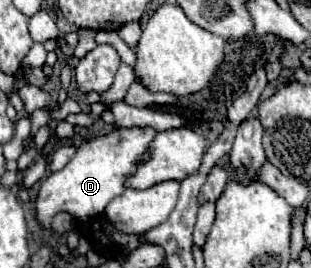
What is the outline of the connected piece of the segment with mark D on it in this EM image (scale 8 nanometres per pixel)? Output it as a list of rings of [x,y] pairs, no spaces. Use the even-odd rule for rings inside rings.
[[[145,126],[145,128],[113,128],[109,134],[85,140],[77,148],[69,164],[63,170],[53,172],[41,184],[35,200],[37,222],[43,228],[49,228],[53,216],[59,212],[67,212],[81,222],[97,218],[105,210],[109,200],[113,200],[125,190],[125,178],[135,172],[137,164],[149,158],[147,146],[153,138],[155,130]]]

